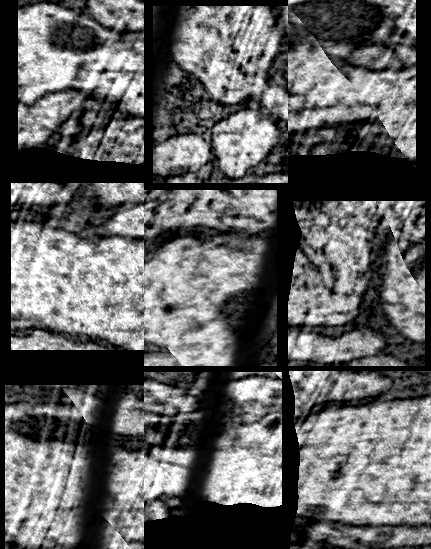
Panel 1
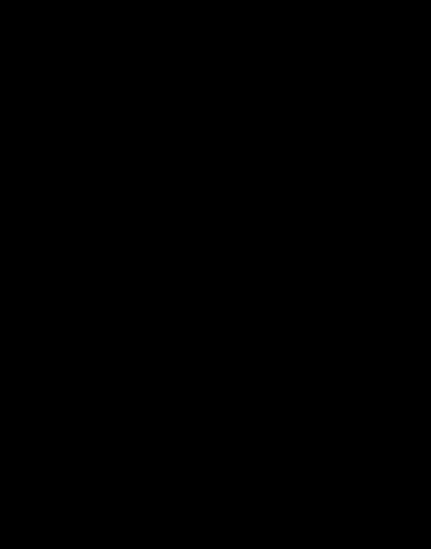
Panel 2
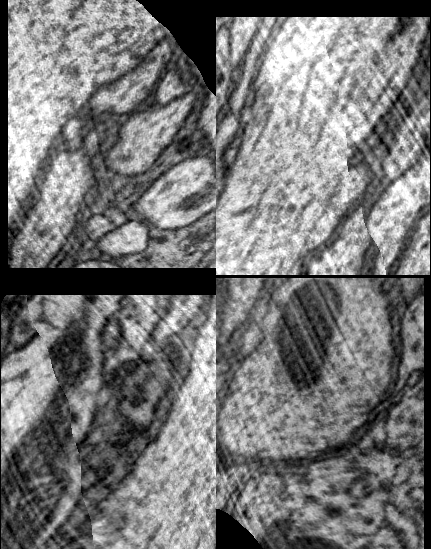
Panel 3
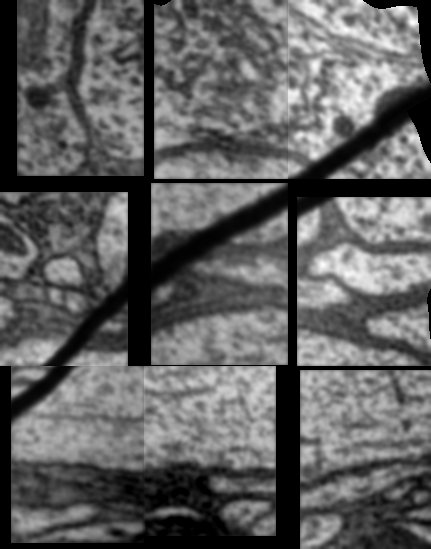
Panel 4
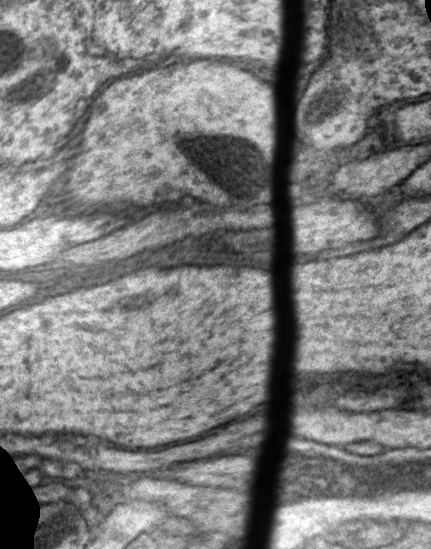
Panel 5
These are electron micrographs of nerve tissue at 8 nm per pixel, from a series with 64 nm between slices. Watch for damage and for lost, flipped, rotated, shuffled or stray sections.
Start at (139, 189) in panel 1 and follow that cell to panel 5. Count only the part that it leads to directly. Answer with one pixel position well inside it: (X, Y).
(365, 177)

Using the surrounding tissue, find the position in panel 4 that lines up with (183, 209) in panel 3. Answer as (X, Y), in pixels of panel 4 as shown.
(17, 246)

